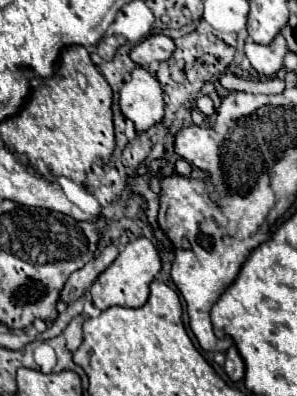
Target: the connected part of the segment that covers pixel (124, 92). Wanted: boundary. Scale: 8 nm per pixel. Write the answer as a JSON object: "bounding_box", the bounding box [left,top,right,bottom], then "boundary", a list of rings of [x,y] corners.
{"bounding_box":[119,66,163,130],"boundary":[[[145,66],[131,72],[131,80],[119,92],[119,106],[125,118],[135,122],[135,130],[147,130],[163,120],[163,90],[155,74]]]}

